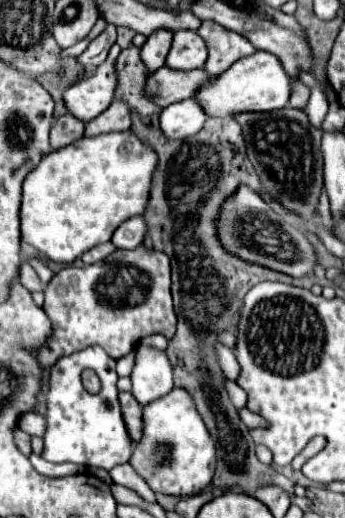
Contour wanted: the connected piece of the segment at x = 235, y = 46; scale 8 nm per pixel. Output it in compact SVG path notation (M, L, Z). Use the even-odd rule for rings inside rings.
M203 20L201 38L205 40L205 44L209 48L209 58L205 62L205 70L211 80L221 76L237 60L251 56L255 52L253 44L249 44L249 40L245 40L243 36L237 36L235 32L223 28L221 24L217 24L213 20Z

